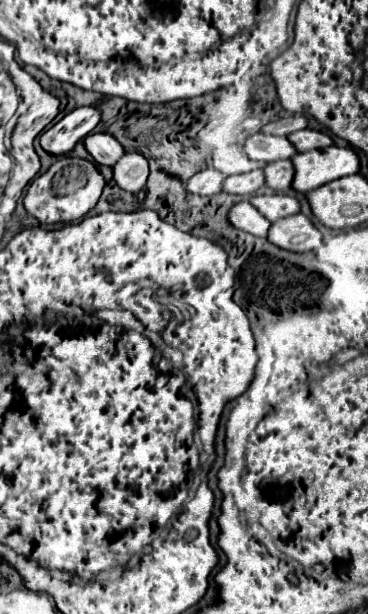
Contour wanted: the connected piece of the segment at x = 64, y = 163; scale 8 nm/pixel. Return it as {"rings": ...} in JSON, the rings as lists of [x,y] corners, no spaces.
{"rings":[[[62,156],[58,162],[50,166],[48,172],[40,174],[28,188],[24,196],[24,208],[30,216],[34,216],[42,224],[56,224],[56,222],[74,222],[80,220],[84,214],[88,214],[104,188],[104,178],[98,172],[96,164],[82,160],[82,158],[70,158]]]}

